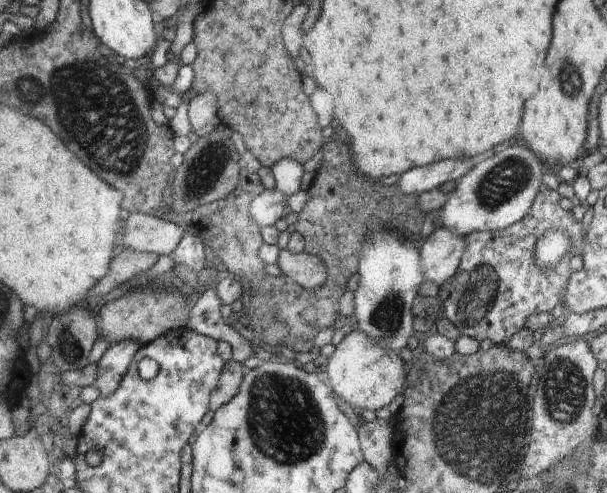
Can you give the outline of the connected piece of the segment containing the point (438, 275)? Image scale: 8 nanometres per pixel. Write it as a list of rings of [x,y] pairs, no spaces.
[[[439,226],[421,245],[425,276],[438,286],[443,285],[456,274],[465,249],[464,236]]]

